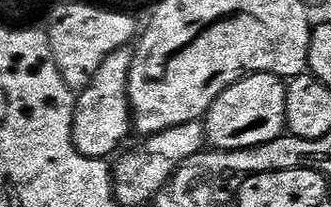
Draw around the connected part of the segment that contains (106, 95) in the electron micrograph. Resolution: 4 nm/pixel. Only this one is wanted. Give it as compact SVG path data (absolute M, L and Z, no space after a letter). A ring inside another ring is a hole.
M122 50L111 54L99 66L95 78L85 88L80 89L73 110L73 144L92 160L109 158L109 155L131 132L129 111L129 67L133 61L132 51Z

